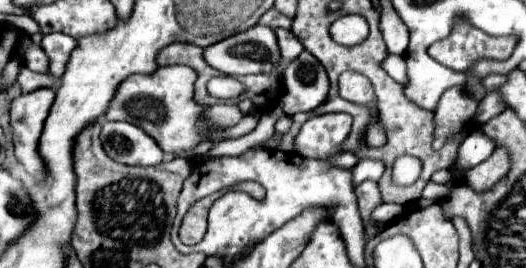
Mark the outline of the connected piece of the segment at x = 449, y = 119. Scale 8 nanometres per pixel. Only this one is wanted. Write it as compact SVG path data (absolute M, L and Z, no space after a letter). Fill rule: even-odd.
M453 86L443 92L439 100L439 112L435 112L437 120L437 138L433 142L434 150L440 150L449 134L455 134L461 130L463 124L467 124L479 106L479 100L468 94L464 86Z

